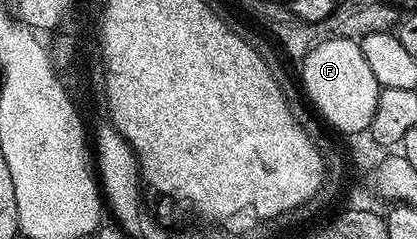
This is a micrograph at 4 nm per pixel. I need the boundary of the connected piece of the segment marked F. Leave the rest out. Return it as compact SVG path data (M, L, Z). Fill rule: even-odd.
M334 38L317 44L301 60L303 66L303 86L311 97L313 105L319 109L319 114L335 130L340 130L340 135L371 129L373 114L377 112L380 84L377 76L373 76L369 68L369 60L365 60L362 45L353 38Z

